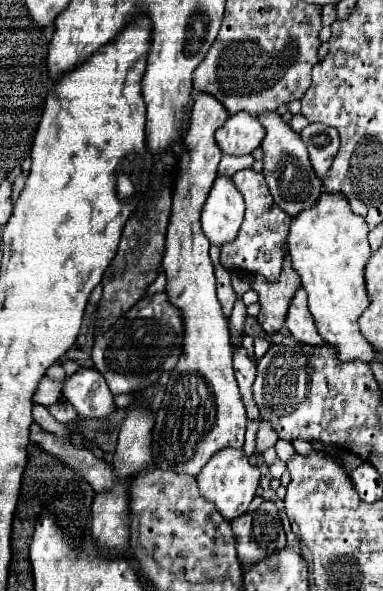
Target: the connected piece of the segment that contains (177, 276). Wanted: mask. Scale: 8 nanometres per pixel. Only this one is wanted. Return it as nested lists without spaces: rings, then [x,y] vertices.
[[[195,93],[195,103],[191,107],[191,123],[189,131],[185,135],[187,143],[187,157],[183,159],[181,165],[181,177],[177,181],[177,189],[173,195],[173,211],[167,227],[167,241],[165,241],[165,255],[163,255],[163,271],[167,273],[167,295],[183,311],[183,319],[187,323],[187,335],[183,341],[183,359],[179,359],[175,371],[171,371],[171,379],[165,389],[163,403],[159,411],[155,413],[155,427],[151,433],[151,453],[153,453],[153,465],[159,469],[171,469],[187,475],[197,475],[201,467],[221,449],[233,447],[241,449],[243,447],[243,437],[245,437],[245,425],[247,425],[247,413],[245,405],[241,401],[237,381],[233,375],[233,345],[229,341],[229,329],[227,321],[223,319],[221,305],[215,295],[215,273],[213,273],[213,263],[209,259],[209,243],[207,237],[203,235],[199,217],[203,211],[203,205],[207,201],[207,195],[211,191],[211,185],[217,179],[217,165],[221,161],[221,151],[215,141],[215,131],[229,119],[227,109],[219,99],[215,99],[211,93]]]

